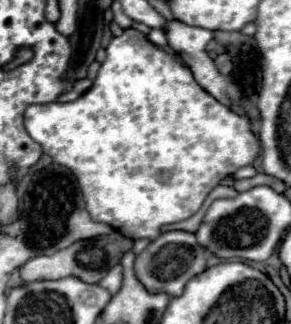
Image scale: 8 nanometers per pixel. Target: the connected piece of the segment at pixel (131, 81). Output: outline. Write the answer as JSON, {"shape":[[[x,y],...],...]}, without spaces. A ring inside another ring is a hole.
{"shape":[[[129,28],[125,30],[121,36],[115,36],[111,40],[111,44],[107,46],[107,58],[99,68],[99,74],[93,82],[93,86],[79,96],[73,102],[61,104],[61,102],[49,102],[49,104],[37,104],[37,106],[29,106],[25,112],[25,130],[29,132],[29,136],[43,148],[45,154],[49,154],[57,164],[73,170],[73,174],[77,176],[77,180],[81,182],[81,192],[85,194],[85,206],[91,214],[91,218],[95,222],[105,222],[111,228],[115,228],[117,232],[121,232],[125,238],[137,240],[137,238],[149,238],[155,240],[159,236],[161,226],[167,224],[175,224],[181,220],[191,218],[205,202],[207,194],[229,174],[233,174],[235,170],[243,168],[243,166],[251,166],[255,164],[255,160],[259,158],[261,152],[261,144],[259,138],[253,134],[251,130],[251,122],[249,118],[241,118],[239,114],[233,114],[231,110],[225,110],[225,106],[221,106],[211,94],[207,94],[193,78],[189,66],[185,66],[181,60],[177,60],[173,54],[153,46],[141,32]]]}

